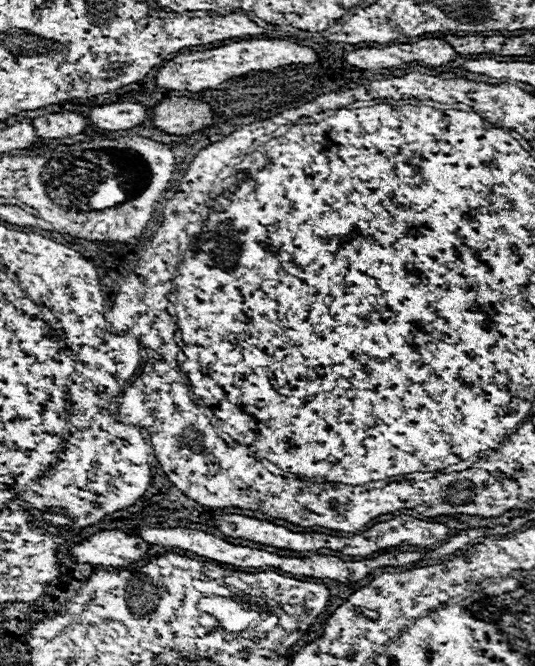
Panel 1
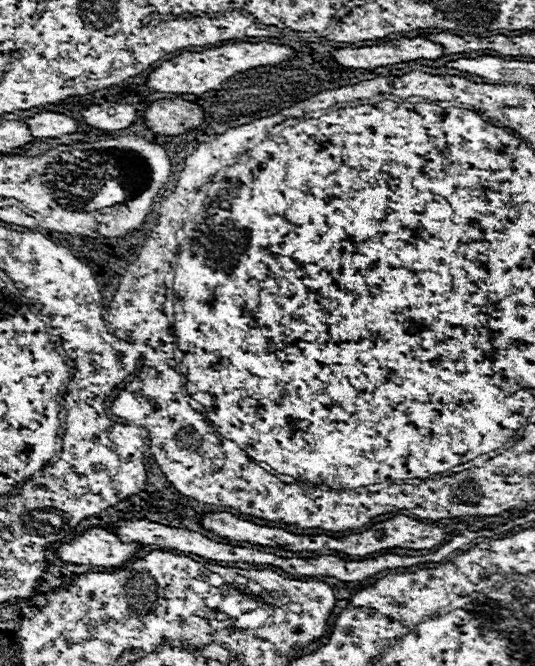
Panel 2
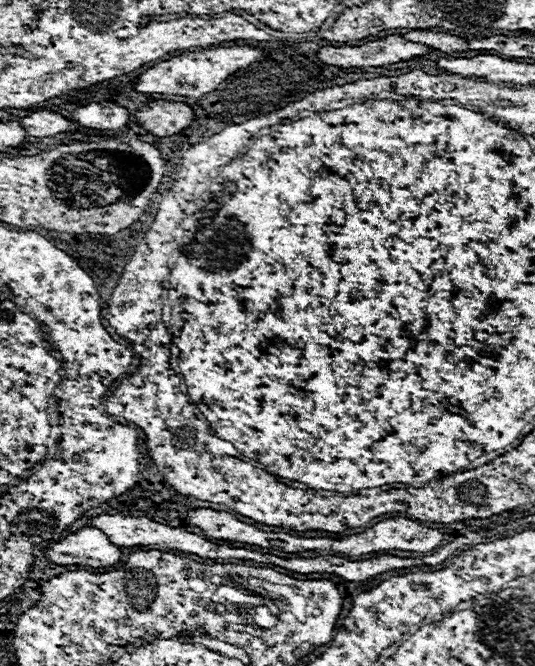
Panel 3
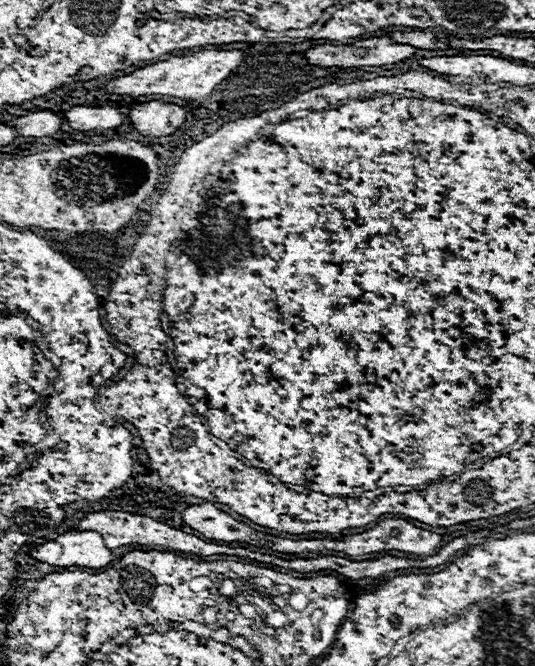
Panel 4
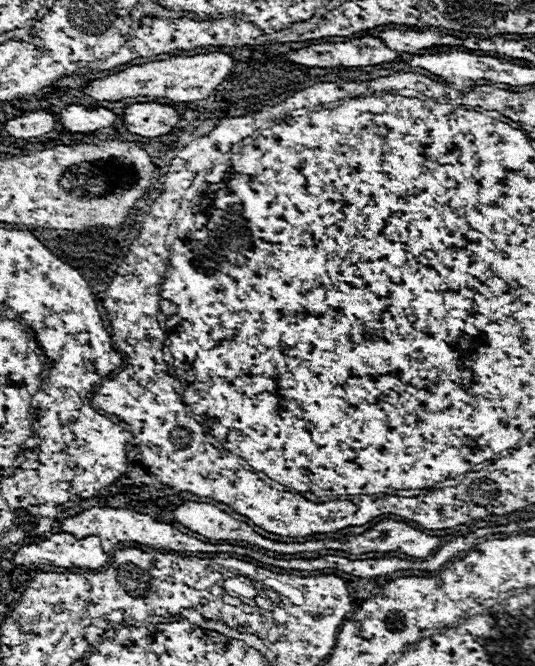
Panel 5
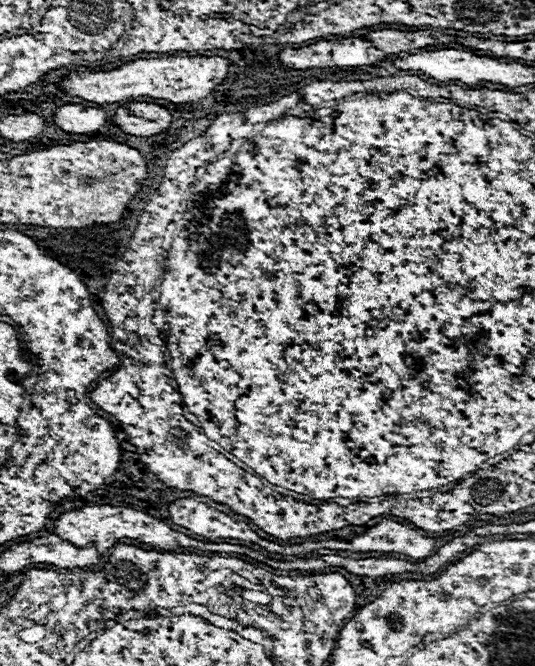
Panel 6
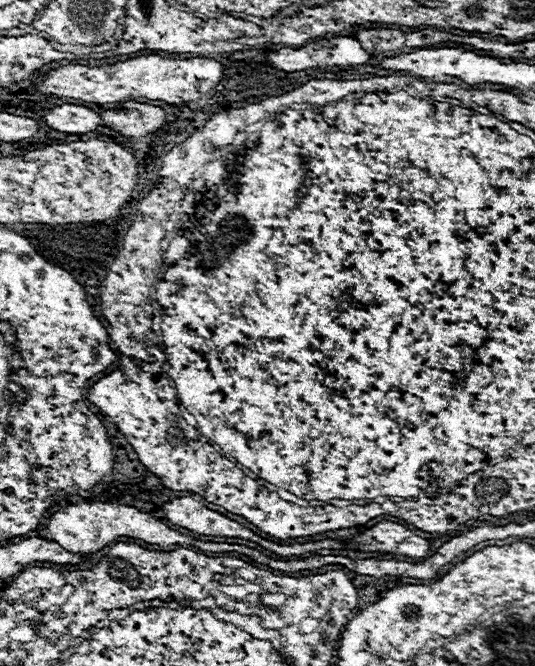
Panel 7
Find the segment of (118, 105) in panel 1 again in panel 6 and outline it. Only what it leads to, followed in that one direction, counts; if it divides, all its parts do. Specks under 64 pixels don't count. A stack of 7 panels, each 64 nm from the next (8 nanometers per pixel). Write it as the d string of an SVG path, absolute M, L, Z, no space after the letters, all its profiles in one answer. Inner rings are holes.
M64 104L54 112L52 122L64 132L90 134L90 132L100 130L108 122L108 116L100 108L86 108L80 104Z

